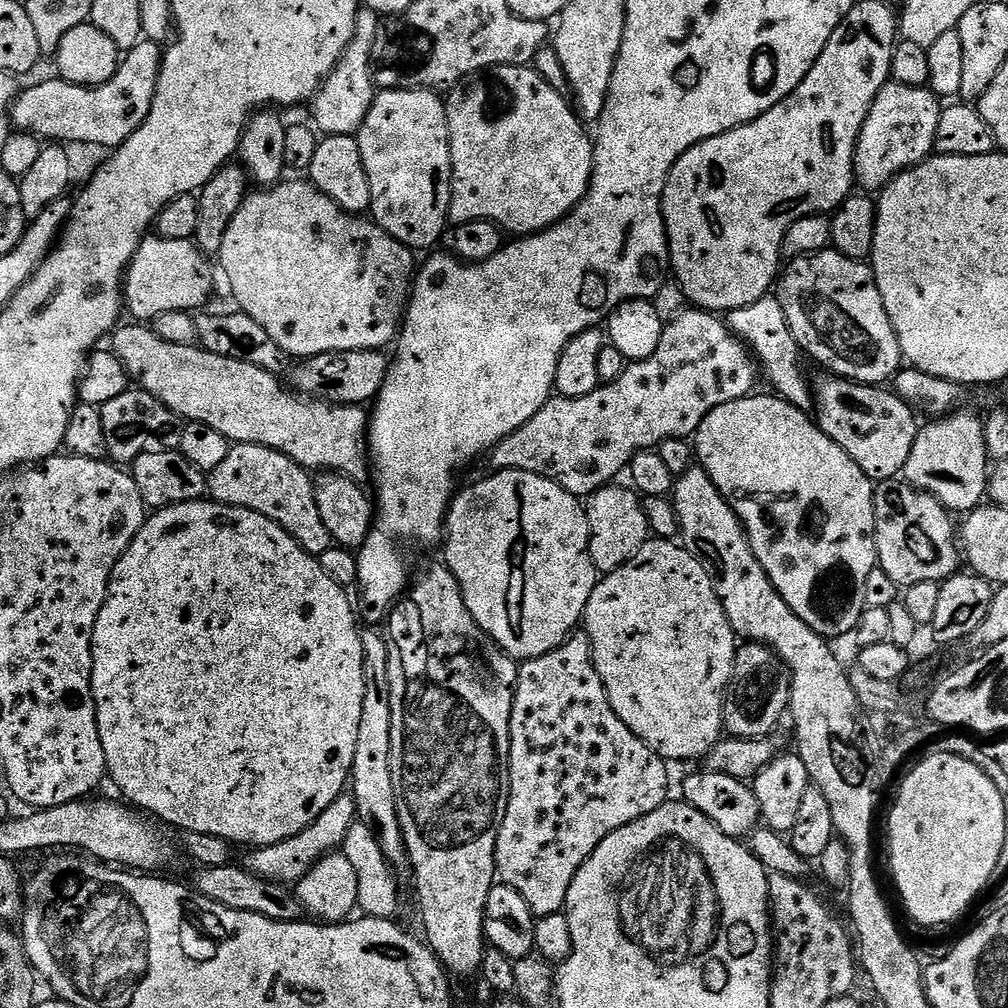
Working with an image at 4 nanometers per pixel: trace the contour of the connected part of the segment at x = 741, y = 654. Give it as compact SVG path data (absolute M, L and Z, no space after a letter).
M744 642L736 649L736 661L732 677L728 683L728 691L724 694L724 726L727 735L741 740L758 740L772 734L776 723L785 719L792 699L792 677L788 674L788 668L784 665L784 659L774 648L766 644Z

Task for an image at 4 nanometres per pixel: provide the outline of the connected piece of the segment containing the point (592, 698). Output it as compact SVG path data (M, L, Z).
M572 634L559 644L550 654L540 656L536 660L525 660L519 665L516 674L516 697L510 718L510 758L508 759L508 805L504 821L498 834L496 843L496 870L499 879L509 884L522 898L526 898L526 906L530 906L532 915L539 918L561 911L566 902L566 894L570 890L570 882L574 882L574 874L578 874L580 867L587 862L590 854L607 838L622 826L635 820L641 820L646 814L658 810L669 799L668 796L668 768L669 765L661 758L646 741L639 740L614 714L610 706L610 698L602 686L602 678L598 678L598 670L592 661L592 647L587 635Z

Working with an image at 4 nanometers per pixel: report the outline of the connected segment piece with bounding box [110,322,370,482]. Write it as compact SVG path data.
M128 322L117 327L110 337L111 351L115 352L129 377L136 380L141 389L158 398L171 412L193 424L205 424L218 430L229 442L237 444L261 444L286 454L305 470L320 468L325 473L339 472L357 482L370 476L368 450L369 413L359 404L331 404L305 396L291 387L280 385L279 375L250 366L250 362L238 362L234 358L222 358L222 354L210 354L196 344L166 342L151 327L140 322Z

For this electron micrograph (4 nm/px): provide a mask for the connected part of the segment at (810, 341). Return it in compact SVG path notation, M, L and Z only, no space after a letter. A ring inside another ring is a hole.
M835 250L798 256L789 264L792 265L783 269L778 280L778 299L801 353L808 358L813 356L824 367L821 369L845 380L873 386L887 385L901 371L902 357L898 334L890 322L890 314L886 314L886 306L871 267L863 260L852 260Z

